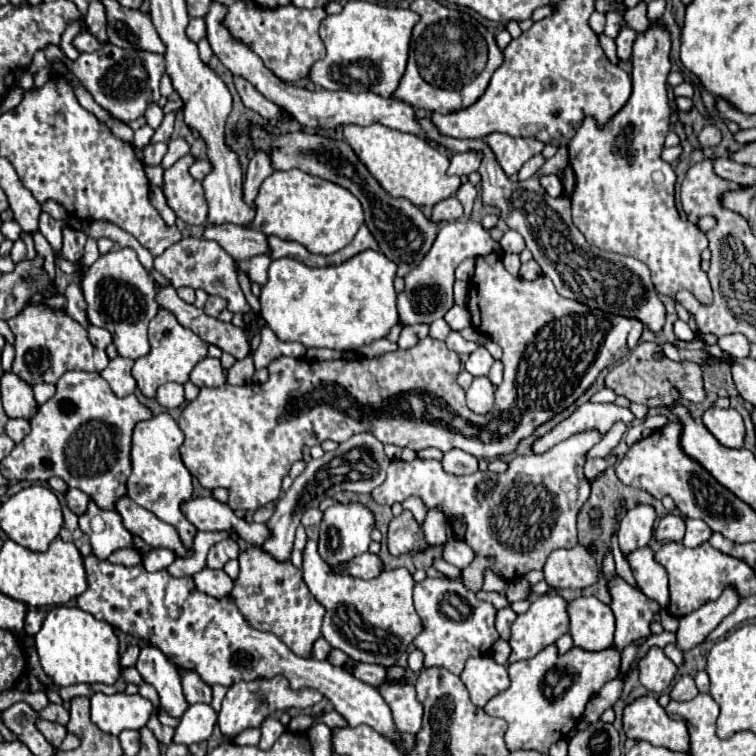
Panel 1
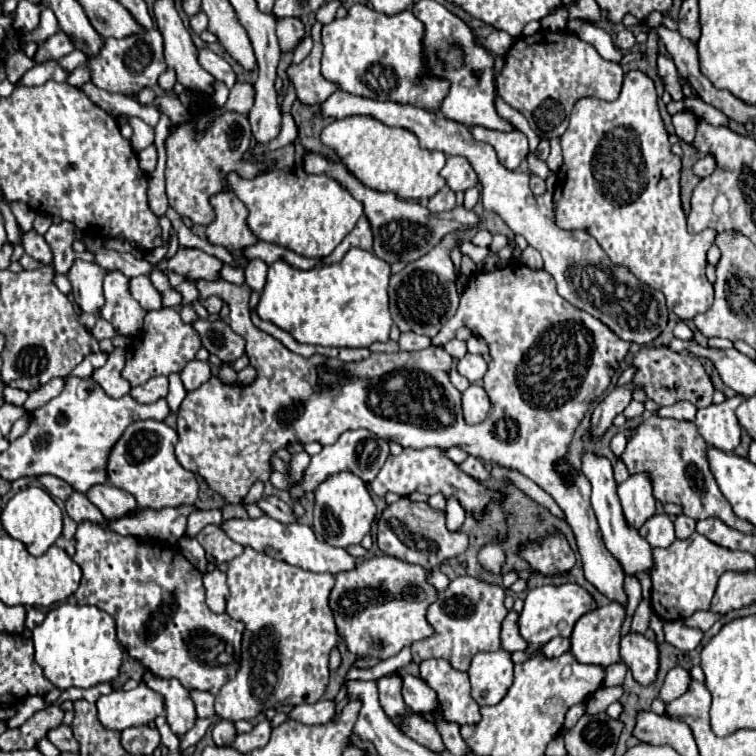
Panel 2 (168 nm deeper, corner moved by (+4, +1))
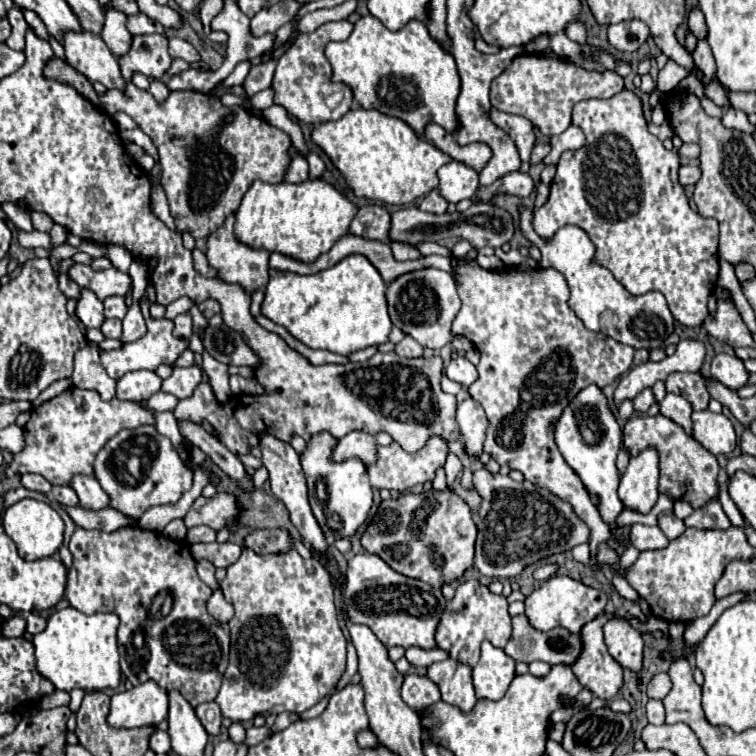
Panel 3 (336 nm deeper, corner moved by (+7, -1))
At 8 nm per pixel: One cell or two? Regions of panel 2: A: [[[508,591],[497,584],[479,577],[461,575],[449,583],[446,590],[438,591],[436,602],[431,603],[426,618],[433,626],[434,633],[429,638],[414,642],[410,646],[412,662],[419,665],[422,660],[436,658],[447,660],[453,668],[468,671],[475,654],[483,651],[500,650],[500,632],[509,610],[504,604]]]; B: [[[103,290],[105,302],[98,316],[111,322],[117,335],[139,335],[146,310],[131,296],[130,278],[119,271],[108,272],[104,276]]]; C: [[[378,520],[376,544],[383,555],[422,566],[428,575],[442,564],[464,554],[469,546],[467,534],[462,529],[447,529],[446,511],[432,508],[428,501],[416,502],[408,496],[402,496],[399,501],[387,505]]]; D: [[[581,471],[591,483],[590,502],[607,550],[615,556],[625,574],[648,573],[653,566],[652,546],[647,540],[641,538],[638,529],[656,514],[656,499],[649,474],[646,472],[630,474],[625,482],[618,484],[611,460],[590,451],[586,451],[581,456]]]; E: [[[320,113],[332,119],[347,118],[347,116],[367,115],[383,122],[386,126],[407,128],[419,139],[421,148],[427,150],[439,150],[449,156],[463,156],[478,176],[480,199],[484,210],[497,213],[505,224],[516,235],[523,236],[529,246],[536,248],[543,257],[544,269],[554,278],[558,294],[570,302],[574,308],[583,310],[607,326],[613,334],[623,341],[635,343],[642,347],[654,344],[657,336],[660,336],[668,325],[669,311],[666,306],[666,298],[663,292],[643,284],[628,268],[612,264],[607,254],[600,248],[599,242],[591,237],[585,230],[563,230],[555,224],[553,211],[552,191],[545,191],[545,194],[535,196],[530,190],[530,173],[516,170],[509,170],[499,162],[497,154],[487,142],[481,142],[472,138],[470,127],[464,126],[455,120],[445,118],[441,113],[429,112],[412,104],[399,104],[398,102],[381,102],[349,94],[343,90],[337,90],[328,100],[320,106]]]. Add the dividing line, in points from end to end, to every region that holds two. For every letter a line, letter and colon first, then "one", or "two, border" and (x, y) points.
A: one
B: one
C: one
D: two, border (618, 484), (616, 493), (624, 518), (637, 529)
E: one

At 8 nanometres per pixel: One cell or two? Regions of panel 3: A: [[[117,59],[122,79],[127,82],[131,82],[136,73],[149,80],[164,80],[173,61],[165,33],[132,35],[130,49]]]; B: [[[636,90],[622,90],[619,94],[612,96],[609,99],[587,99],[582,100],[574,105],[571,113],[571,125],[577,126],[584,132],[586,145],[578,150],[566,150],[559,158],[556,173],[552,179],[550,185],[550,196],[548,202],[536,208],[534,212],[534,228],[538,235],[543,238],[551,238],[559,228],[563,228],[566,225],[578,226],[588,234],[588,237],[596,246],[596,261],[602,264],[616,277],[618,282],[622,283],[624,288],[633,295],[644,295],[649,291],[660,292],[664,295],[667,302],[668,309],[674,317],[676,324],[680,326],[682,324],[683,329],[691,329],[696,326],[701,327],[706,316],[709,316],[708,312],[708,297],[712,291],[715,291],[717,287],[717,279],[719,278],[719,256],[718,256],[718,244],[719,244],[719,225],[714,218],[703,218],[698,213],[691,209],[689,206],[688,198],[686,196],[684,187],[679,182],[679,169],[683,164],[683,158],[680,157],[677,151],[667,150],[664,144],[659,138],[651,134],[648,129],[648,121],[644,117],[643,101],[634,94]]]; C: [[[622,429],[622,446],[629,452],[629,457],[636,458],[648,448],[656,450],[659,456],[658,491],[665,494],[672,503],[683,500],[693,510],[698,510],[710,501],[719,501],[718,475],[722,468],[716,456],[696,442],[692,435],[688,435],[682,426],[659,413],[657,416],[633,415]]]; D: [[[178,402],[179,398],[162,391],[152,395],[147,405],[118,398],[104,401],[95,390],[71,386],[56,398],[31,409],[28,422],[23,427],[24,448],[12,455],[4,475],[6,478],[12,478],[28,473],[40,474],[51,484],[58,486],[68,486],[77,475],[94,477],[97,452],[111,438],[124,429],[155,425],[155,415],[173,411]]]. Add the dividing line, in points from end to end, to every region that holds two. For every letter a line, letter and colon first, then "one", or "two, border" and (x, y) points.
A: one
B: one
C: one
D: one

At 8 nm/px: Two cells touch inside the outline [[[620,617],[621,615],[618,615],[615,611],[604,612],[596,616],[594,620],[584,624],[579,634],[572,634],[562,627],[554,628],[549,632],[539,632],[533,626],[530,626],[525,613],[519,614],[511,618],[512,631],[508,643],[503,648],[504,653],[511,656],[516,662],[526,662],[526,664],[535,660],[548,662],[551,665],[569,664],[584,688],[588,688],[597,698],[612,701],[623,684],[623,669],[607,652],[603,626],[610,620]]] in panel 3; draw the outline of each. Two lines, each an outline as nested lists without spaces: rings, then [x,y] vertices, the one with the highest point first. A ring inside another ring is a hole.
[[[615,611],[604,612],[596,616],[594,620],[590,620],[590,622],[584,624],[579,632],[581,652],[577,656],[576,661],[571,664],[572,671],[576,674],[580,684],[593,692],[595,697],[602,698],[602,700],[606,701],[612,701],[617,693],[619,693],[623,684],[623,669],[607,652],[603,626],[607,622],[610,622],[610,620],[615,620],[620,617],[621,615],[618,615]]]
[[[525,613],[512,617],[511,626],[511,636],[503,649],[516,662],[530,664],[540,660],[551,665],[571,665],[581,652],[579,634],[572,634],[562,627],[539,632],[530,626]]]

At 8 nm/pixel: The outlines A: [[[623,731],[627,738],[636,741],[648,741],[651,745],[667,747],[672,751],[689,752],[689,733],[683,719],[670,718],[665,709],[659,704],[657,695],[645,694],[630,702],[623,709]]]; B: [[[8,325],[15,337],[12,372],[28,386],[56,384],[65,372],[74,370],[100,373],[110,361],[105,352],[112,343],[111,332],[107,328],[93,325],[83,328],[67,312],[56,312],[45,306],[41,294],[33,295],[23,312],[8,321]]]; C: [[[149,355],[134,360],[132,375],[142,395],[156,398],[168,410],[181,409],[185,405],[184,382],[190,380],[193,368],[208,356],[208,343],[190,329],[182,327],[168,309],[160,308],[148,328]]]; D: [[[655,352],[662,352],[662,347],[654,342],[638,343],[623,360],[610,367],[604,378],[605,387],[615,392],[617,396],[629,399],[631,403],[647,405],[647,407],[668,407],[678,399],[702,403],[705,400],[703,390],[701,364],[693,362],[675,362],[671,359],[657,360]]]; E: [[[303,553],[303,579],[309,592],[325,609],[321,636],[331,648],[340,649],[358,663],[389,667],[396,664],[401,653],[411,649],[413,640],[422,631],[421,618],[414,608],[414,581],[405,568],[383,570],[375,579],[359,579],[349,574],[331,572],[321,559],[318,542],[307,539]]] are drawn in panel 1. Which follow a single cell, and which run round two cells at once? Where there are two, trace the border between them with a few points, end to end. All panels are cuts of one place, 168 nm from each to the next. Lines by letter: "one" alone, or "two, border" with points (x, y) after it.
A: one
B: two, border (87, 329), (89, 341), (94, 346), (104, 350)
C: two, border (182, 383), (179, 381), (165, 382), (155, 392), (156, 397)
D: one
E: one

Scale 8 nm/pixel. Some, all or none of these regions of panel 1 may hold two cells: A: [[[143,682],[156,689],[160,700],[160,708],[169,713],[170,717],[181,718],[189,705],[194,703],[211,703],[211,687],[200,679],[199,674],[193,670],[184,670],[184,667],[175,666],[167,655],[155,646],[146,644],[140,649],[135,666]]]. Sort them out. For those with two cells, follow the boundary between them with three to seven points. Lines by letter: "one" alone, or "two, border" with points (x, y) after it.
A: two, border (177, 666), (176, 671), (180, 679), (181, 690), (189, 704)

